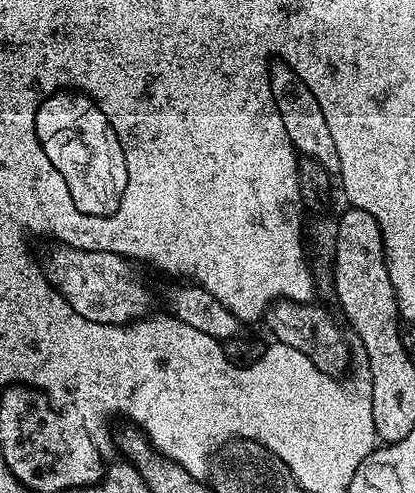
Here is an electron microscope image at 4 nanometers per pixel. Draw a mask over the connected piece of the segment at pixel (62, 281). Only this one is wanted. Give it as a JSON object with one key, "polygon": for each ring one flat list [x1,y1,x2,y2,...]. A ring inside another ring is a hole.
{"polygon":[[58,245,45,262,47,281,71,305,97,324,126,325,148,313,151,294,143,287,139,274,128,259,113,250,77,250,72,246]]}

